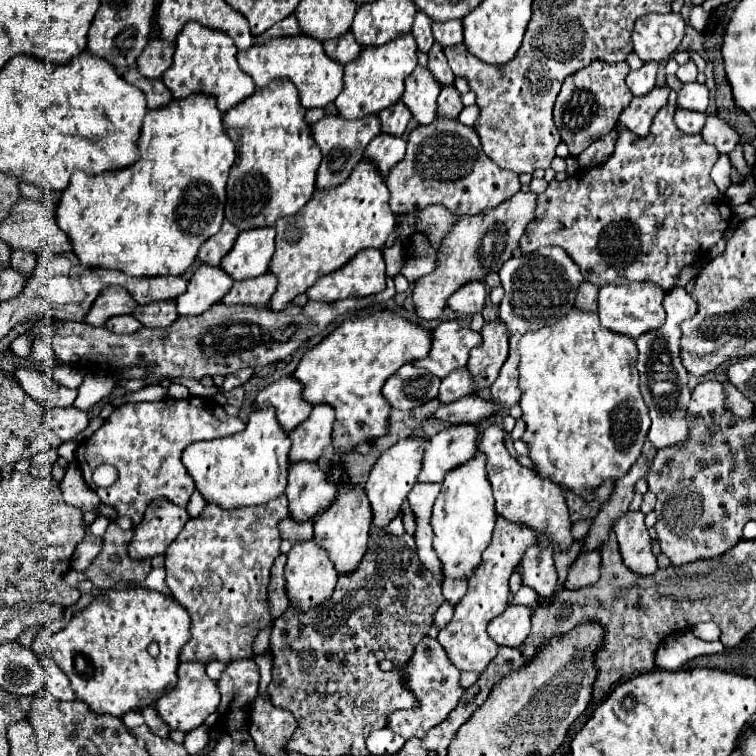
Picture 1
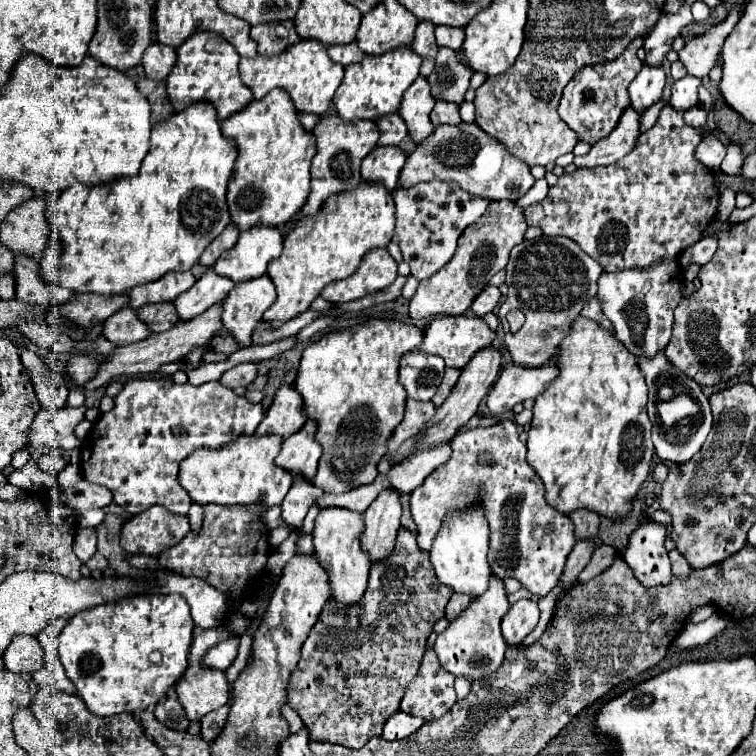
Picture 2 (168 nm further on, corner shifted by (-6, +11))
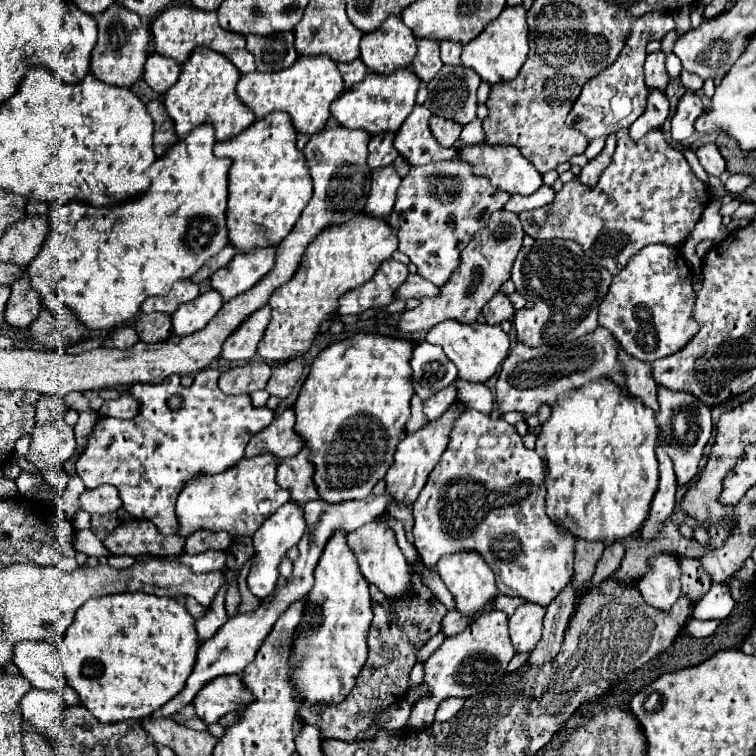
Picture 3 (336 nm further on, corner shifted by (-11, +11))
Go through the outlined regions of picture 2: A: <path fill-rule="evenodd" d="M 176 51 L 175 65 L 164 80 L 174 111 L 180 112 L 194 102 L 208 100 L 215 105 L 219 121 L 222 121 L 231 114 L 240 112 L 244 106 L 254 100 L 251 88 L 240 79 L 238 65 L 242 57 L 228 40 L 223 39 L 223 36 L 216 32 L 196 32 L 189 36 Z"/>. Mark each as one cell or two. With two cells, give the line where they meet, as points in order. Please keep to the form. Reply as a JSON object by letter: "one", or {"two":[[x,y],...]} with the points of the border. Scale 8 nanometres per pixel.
{"A":"one"}

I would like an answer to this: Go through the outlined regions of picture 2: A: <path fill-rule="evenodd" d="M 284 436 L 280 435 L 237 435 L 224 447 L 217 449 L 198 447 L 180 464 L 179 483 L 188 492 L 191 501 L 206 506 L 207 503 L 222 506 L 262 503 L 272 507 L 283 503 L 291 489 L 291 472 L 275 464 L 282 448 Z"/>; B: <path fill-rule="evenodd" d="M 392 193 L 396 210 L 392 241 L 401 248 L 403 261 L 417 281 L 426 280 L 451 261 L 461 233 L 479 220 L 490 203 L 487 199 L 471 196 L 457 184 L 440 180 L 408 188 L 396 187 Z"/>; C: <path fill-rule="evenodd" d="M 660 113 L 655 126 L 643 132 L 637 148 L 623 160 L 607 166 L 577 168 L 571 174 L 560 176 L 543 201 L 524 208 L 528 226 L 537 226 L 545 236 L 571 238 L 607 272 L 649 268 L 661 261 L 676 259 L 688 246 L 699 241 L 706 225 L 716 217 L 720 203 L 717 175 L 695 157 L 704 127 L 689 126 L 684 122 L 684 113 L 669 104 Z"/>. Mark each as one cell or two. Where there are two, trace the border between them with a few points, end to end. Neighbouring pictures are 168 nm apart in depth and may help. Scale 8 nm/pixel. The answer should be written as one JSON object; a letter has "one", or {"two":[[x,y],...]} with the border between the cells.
{"A":"one","B":"one","C":"one"}

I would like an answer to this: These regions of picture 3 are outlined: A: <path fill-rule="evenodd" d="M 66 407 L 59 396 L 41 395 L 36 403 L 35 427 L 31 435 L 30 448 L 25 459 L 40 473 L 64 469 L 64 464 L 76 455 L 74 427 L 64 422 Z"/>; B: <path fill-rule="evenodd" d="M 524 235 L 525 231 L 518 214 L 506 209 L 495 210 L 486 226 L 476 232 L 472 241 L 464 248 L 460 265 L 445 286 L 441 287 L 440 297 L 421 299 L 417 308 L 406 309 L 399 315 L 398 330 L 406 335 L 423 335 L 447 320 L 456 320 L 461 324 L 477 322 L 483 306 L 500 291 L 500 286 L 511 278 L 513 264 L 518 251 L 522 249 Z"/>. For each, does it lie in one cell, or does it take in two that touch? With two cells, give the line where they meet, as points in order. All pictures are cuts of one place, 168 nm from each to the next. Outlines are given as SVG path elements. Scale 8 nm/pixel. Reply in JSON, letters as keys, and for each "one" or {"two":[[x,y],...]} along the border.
{"A":{"two":[[63,419],[58,418],[54,421],[35,426]]},"B":"one"}

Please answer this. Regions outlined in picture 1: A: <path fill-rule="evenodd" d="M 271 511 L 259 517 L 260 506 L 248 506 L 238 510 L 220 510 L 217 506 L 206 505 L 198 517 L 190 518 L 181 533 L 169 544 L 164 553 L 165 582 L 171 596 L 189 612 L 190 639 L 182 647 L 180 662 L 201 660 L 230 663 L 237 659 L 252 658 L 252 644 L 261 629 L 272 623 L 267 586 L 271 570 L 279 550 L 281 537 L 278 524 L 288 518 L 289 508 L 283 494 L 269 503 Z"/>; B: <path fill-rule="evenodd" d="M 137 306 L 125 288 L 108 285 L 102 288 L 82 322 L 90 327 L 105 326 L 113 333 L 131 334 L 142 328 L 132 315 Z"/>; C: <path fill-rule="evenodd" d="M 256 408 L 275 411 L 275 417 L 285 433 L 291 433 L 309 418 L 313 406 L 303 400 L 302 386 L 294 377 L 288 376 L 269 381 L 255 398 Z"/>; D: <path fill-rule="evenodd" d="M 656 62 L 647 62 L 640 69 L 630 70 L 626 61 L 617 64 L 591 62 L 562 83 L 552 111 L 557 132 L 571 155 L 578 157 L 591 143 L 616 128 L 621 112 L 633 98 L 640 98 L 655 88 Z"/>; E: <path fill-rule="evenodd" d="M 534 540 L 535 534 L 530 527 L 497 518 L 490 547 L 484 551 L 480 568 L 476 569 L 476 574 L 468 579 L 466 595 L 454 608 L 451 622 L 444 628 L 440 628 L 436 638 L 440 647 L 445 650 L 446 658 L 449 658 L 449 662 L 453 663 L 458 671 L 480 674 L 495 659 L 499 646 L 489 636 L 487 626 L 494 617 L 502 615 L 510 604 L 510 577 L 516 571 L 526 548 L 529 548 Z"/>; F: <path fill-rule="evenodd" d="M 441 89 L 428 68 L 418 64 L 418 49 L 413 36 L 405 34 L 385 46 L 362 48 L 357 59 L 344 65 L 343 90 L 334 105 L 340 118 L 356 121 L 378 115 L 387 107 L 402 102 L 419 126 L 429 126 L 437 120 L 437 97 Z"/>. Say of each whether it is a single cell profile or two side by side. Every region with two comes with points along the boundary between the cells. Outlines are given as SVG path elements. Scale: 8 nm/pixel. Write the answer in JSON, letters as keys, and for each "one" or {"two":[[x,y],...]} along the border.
{"A":"one","B":{"two":[[131,314],[115,315],[109,318],[104,325]]},"C":"one","D":{"two":[[630,70],[625,77],[625,84],[634,97]]},"E":"one","F":{"two":[[417,63],[412,72],[403,81],[403,92],[400,96],[400,101]]}}

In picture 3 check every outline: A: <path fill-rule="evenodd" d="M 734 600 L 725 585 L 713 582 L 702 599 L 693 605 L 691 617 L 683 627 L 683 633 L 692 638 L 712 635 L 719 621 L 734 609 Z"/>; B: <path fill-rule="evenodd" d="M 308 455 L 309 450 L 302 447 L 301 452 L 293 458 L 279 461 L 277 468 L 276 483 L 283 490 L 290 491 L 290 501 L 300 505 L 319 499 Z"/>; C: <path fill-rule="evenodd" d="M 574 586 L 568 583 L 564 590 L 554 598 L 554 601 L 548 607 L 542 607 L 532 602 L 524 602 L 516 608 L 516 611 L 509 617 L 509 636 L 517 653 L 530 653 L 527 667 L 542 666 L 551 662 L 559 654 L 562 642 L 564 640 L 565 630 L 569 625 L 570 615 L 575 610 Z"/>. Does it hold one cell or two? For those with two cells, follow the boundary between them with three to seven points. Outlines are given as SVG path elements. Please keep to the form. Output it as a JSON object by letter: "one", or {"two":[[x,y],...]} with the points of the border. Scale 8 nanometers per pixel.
{"A":{"two":[[691,617],[715,619],[718,621]]},"B":"one","C":{"two":[[545,607],[541,638],[531,652]]}}

